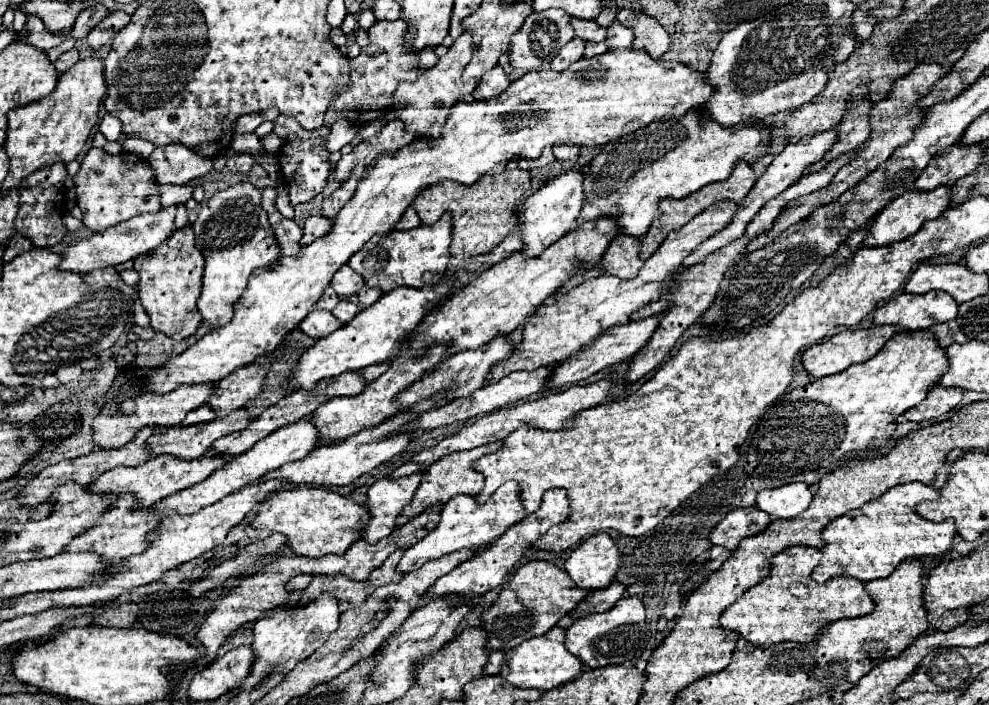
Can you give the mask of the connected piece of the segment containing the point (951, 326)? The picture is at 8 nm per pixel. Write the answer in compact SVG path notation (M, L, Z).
M946 321L946 323L934 325L930 331L934 333L934 339L942 349L946 349L952 343L966 343L968 341L968 337L960 331L956 321Z

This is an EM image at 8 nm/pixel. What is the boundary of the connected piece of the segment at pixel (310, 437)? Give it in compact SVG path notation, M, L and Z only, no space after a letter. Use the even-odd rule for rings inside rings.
M304 417L292 425L284 425L280 429L276 429L274 433L270 433L268 437L264 437L262 441L258 441L252 449L248 449L242 457L236 455L236 459L232 459L232 463L228 463L228 467L220 469L220 471L214 471L208 479L204 479L202 483L196 483L188 489L182 489L162 501L158 501L154 505L154 509L158 513L164 513L166 509L174 509L182 515L188 515L188 513L196 513L198 509L206 507L206 505L212 505L216 501L220 501L222 497L230 495L230 493L236 493L240 491L240 487L246 487L250 483L256 483L260 477L264 477L266 473L274 471L274 469L280 469L282 465L286 463L292 463L292 461L300 461L304 459L306 455L310 455L320 443L320 431L316 429L316 425L312 423L310 417Z

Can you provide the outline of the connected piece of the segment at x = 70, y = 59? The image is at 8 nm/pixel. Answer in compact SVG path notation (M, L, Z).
M70 49L70 51L66 51L66 53L60 55L60 59L54 63L54 67L56 67L56 71L64 73L64 71L68 71L72 65L76 65L78 61L80 61L78 49Z

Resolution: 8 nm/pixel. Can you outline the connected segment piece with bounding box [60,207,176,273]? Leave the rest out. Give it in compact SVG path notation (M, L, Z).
M176 207L160 209L156 213L142 213L126 223L118 223L102 233L92 235L90 239L78 241L76 245L68 247L66 253L62 255L60 269L66 271L78 271L78 273L90 273L94 269L106 269L106 267L116 267L120 263L126 263L130 259L136 259L138 255L148 255L156 247L160 247L172 233L174 233L174 215Z

